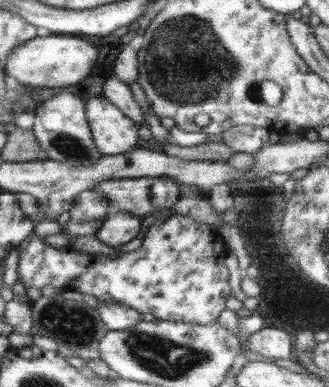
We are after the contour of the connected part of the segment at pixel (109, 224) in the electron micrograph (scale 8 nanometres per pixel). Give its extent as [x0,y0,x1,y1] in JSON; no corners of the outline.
[95,212,142,248]

